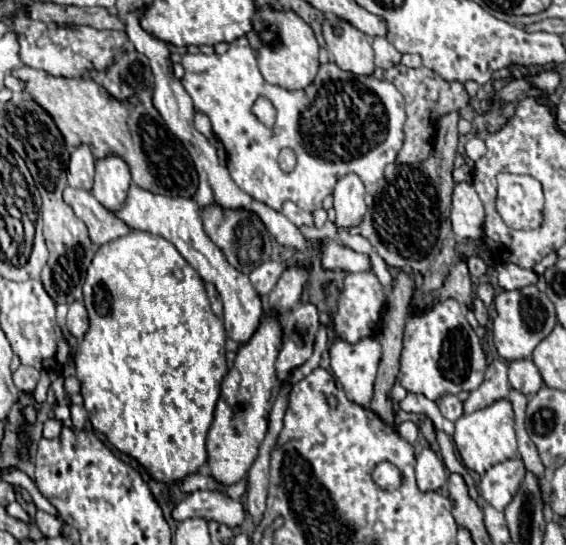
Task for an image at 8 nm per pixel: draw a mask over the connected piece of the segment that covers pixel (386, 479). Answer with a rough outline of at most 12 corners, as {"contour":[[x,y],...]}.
{"contour":[[391,462],[373,468],[373,482],[383,490],[401,486],[401,472]]}

